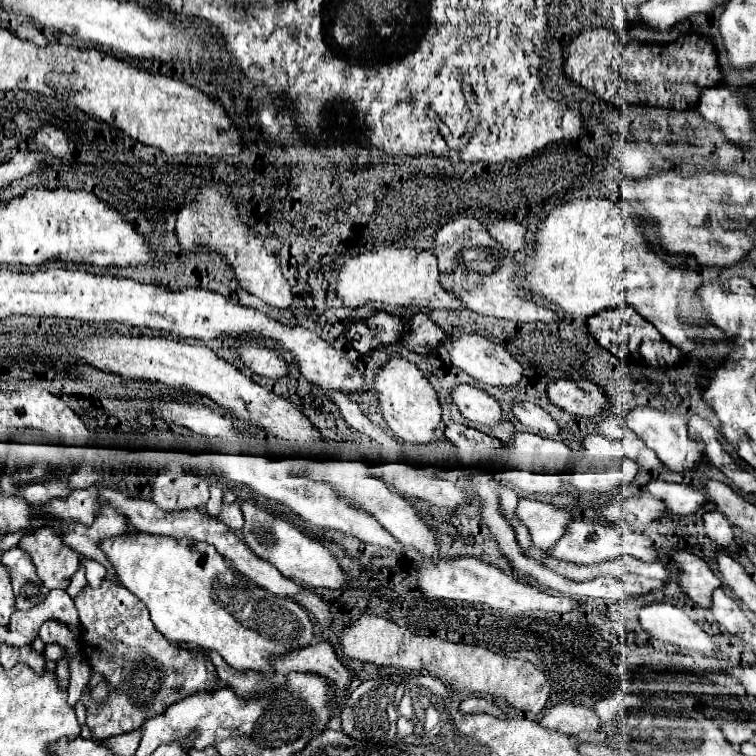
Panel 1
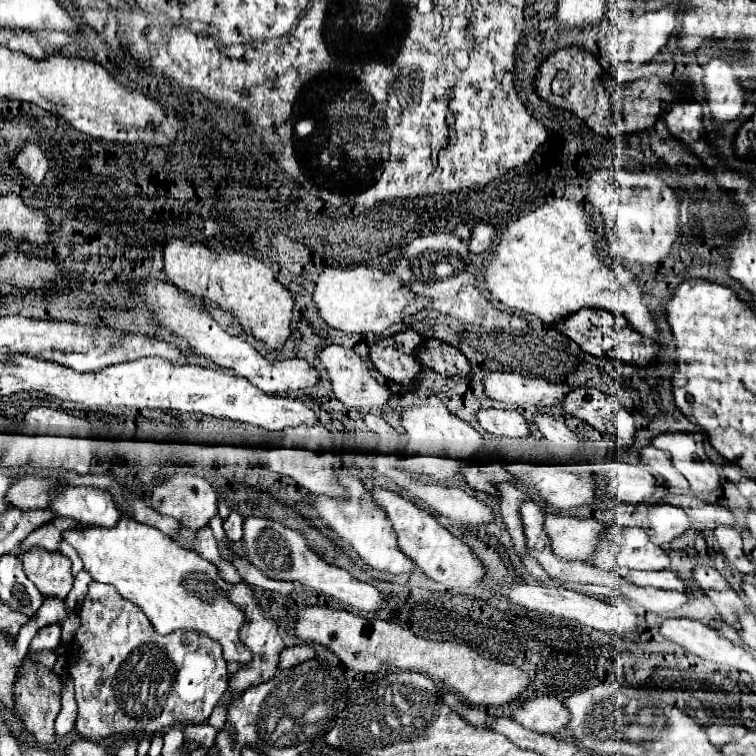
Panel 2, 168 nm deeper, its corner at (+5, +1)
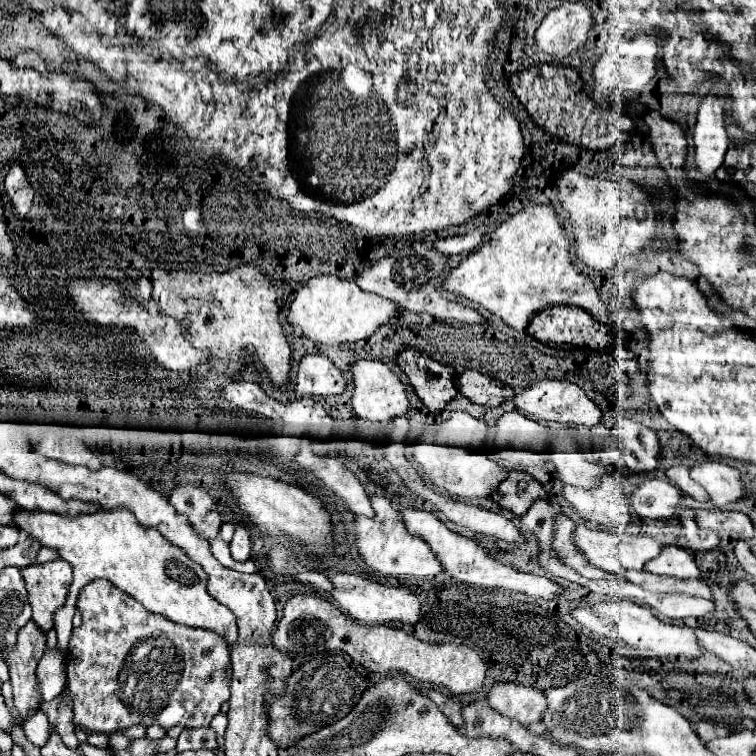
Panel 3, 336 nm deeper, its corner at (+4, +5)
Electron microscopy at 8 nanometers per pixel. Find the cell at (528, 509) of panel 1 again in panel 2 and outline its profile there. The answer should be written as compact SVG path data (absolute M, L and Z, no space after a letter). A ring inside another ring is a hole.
M546 513L544 531L552 541L552 551L556 557L588 561L600 541L604 527L594 519Z

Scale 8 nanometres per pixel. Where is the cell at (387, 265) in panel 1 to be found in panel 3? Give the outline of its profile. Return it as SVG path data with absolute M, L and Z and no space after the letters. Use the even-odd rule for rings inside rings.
M317 275L309 279L293 299L293 305L287 309L287 321L293 325L293 335L305 337L313 343L341 345L353 343L359 339L369 339L373 331L387 323L399 309L389 299L361 291L351 279L339 279L335 275Z

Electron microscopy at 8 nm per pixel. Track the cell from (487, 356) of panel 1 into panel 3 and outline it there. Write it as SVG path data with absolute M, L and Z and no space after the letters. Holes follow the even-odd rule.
M539 381L533 383L529 389L521 389L511 399L517 409L527 413L529 417L537 417L543 421L555 421L565 425L579 425L579 427L595 427L601 423L601 409L585 395L585 391L569 381Z

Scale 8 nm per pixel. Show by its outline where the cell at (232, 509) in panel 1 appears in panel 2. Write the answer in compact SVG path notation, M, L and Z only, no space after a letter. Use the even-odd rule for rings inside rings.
M230 511L228 519L224 521L224 529L226 529L228 539L230 539L232 543L240 541L240 539L242 539L242 517L240 517L236 511Z

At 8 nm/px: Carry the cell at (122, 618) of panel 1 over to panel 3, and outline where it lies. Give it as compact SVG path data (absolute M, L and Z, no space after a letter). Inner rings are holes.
M95 579L93 583L89 583L77 601L77 609L83 613L83 623L81 627L73 629L71 641L69 641L69 649L67 649L67 689L73 697L73 709L75 709L75 725L83 727L91 733L105 733L105 735L113 735L121 729L133 727L133 725L161 725L163 729L181 725L185 729L193 729L193 727L209 727L211 719L219 713L219 707L229 701L229 683L225 679L225 669L229 667L229 645L227 641L223 641L219 635L205 631L205 629L195 629L195 627L187 627L187 625L177 625L161 615L155 615L151 611L147 611L141 603L137 603L135 599L131 599L127 593L119 591L113 583L105 581L105 579Z

